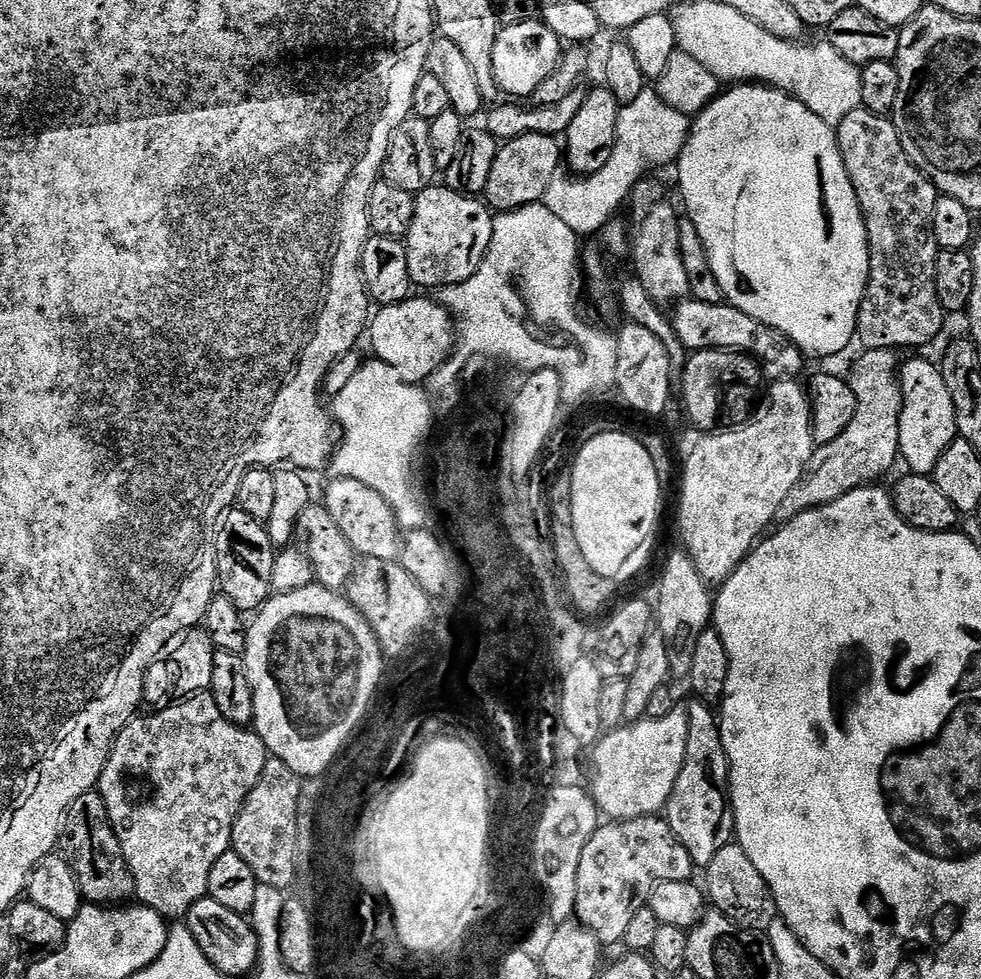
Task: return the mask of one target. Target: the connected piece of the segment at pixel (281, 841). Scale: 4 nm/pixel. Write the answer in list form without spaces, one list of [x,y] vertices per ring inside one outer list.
[[[275,758],[268,759],[266,770],[262,770],[262,778],[258,780],[258,786],[250,790],[234,822],[231,851],[249,863],[250,870],[254,870],[260,885],[288,890],[292,883],[297,883],[298,804],[302,789],[301,779],[297,772],[286,766],[286,762]]]

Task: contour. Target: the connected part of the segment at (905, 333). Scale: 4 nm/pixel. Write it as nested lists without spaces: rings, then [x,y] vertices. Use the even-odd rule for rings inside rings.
[[[861,106],[850,110],[835,129],[846,174],[862,210],[870,254],[870,274],[858,310],[855,339],[861,340],[865,349],[920,348],[943,330],[946,319],[944,307],[938,302],[938,290],[934,290],[934,262],[942,251],[934,238],[937,190],[927,176],[916,169],[914,162],[910,162],[906,150],[902,150],[902,138],[898,138],[898,130],[888,116],[879,116]]]

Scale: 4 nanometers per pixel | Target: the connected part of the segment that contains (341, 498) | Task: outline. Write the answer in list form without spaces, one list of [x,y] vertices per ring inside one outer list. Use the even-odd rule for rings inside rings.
[[[332,478],[329,481],[322,503],[330,518],[338,522],[338,530],[346,534],[346,542],[350,542],[359,557],[395,561],[402,544],[402,535],[396,529],[397,509],[393,508],[385,496],[378,494],[378,490],[354,478]]]

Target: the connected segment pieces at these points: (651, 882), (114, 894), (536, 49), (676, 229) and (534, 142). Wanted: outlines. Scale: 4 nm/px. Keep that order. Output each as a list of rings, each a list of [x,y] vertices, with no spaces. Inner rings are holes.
[[[663,815],[601,823],[582,850],[575,919],[588,928],[601,945],[619,945],[634,914],[645,908],[656,885],[692,880],[692,871],[694,865],[686,846],[678,842]]]
[[[99,791],[82,794],[82,798],[72,803],[64,819],[58,848],[76,875],[77,886],[87,903],[120,906],[135,897],[136,887],[130,866],[122,854],[122,846],[112,829],[106,802],[100,797]]]
[[[527,20],[501,27],[494,42],[494,78],[497,89],[508,98],[530,98],[534,90],[554,74],[560,64],[562,42],[543,20]]]
[[[652,178],[641,179],[628,199],[628,250],[629,253],[632,252],[635,279],[645,287],[646,294],[649,294],[656,304],[668,308],[687,299],[691,292],[679,245],[681,234],[678,212],[675,212],[668,202],[663,188],[650,179]]]
[[[527,132],[513,140],[505,140],[496,149],[490,179],[486,181],[482,193],[483,199],[497,213],[512,212],[528,204],[539,204],[550,186],[550,180],[561,168],[562,144],[557,137]]]

